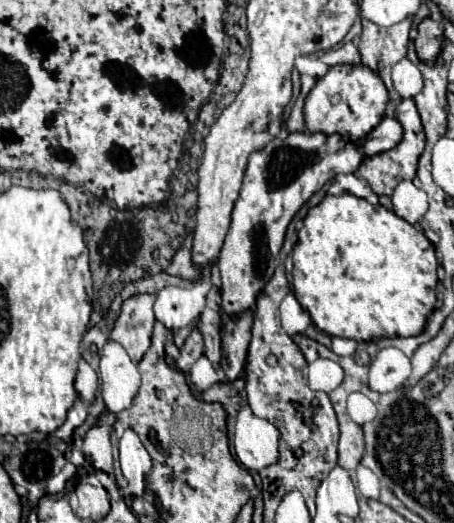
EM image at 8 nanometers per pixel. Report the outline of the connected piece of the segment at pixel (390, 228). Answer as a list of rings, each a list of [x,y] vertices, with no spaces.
[[[342,193],[342,195],[326,195],[322,199],[320,205],[312,207],[308,211],[308,215],[304,217],[304,225],[298,231],[298,243],[294,247],[292,253],[294,259],[294,271],[292,271],[292,287],[294,287],[294,295],[298,299],[298,303],[310,313],[314,325],[322,331],[326,331],[332,337],[346,337],[346,339],[354,339],[354,341],[370,341],[370,339],[378,339],[378,337],[414,337],[420,335],[426,327],[428,315],[434,309],[436,303],[436,269],[438,269],[438,261],[436,261],[436,253],[434,253],[434,245],[426,239],[426,235],[422,233],[422,229],[418,225],[410,225],[404,223],[404,219],[396,217],[392,211],[388,211],[382,205],[370,205],[366,199],[358,199],[350,193]]]

